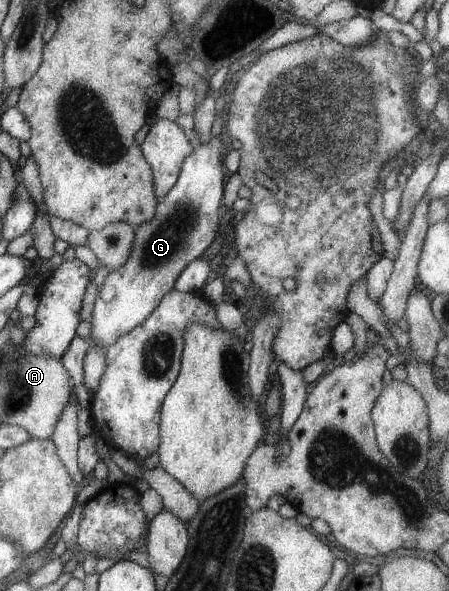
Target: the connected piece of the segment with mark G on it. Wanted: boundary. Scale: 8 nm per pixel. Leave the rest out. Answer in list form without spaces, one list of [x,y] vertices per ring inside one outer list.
[[[211,136],[210,142],[205,145],[200,145],[191,150],[191,153],[182,161],[178,178],[174,183],[174,186],[156,203],[154,214],[148,222],[142,223],[139,227],[134,230],[134,238],[132,239],[132,246],[130,247],[130,252],[126,262],[116,270],[111,270],[108,272],[104,282],[97,286],[98,296],[93,302],[93,309],[91,312],[91,327],[90,334],[86,340],[89,343],[96,343],[97,345],[102,345],[106,348],[109,344],[112,344],[116,338],[126,334],[127,331],[132,330],[135,326],[138,326],[143,320],[148,318],[148,315],[154,310],[155,306],[161,301],[162,296],[166,294],[170,289],[173,288],[174,281],[178,278],[178,275],[185,269],[185,266],[195,258],[200,257],[202,252],[208,248],[208,245],[214,240],[216,236],[216,229],[218,228],[218,205],[220,204],[220,199],[222,198],[222,184],[224,184],[224,176],[222,175],[222,169],[224,168],[221,159],[221,152],[223,147],[220,144],[219,136]]]

